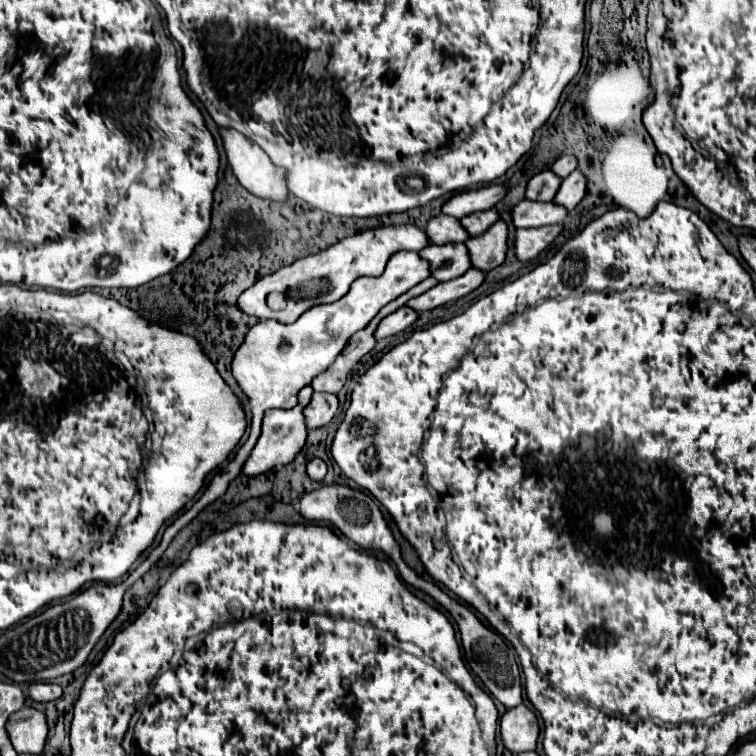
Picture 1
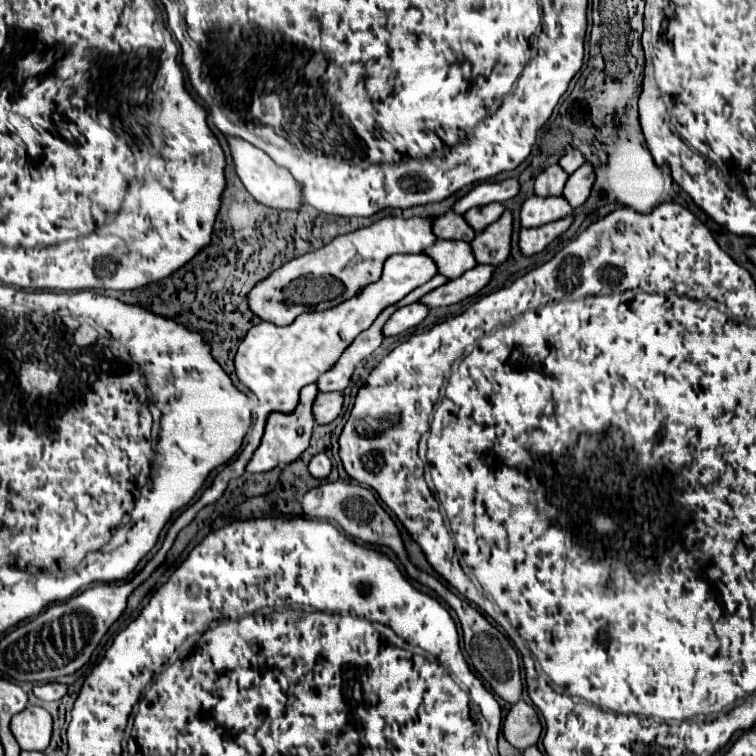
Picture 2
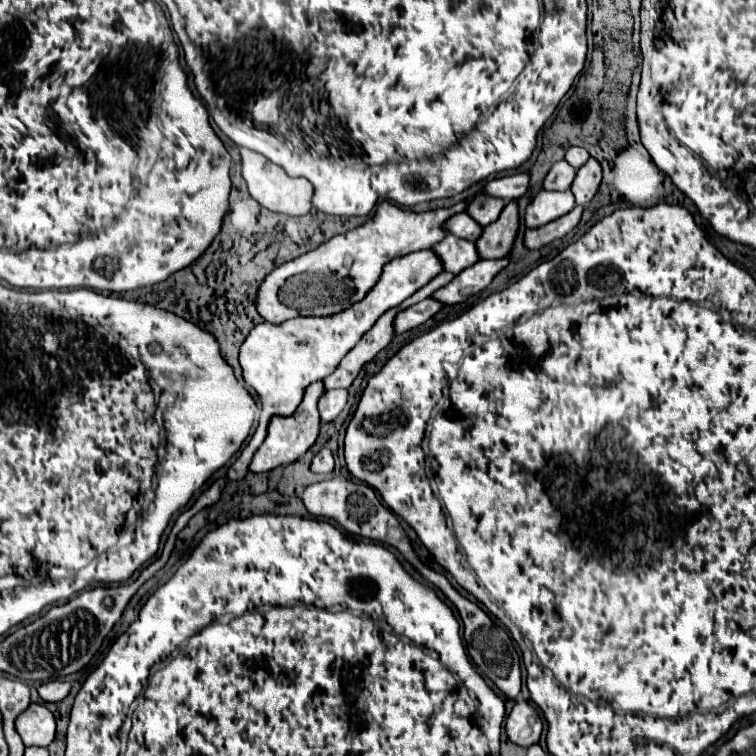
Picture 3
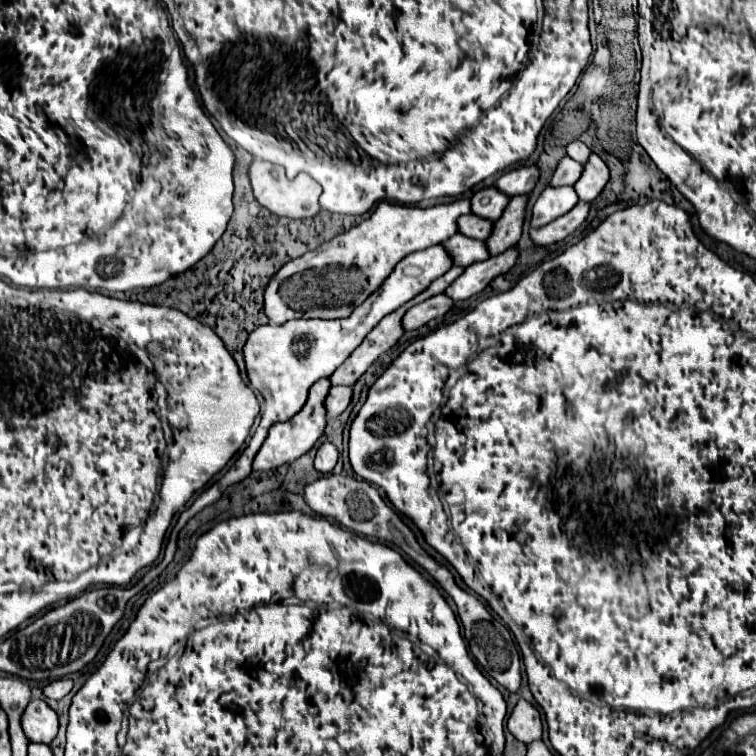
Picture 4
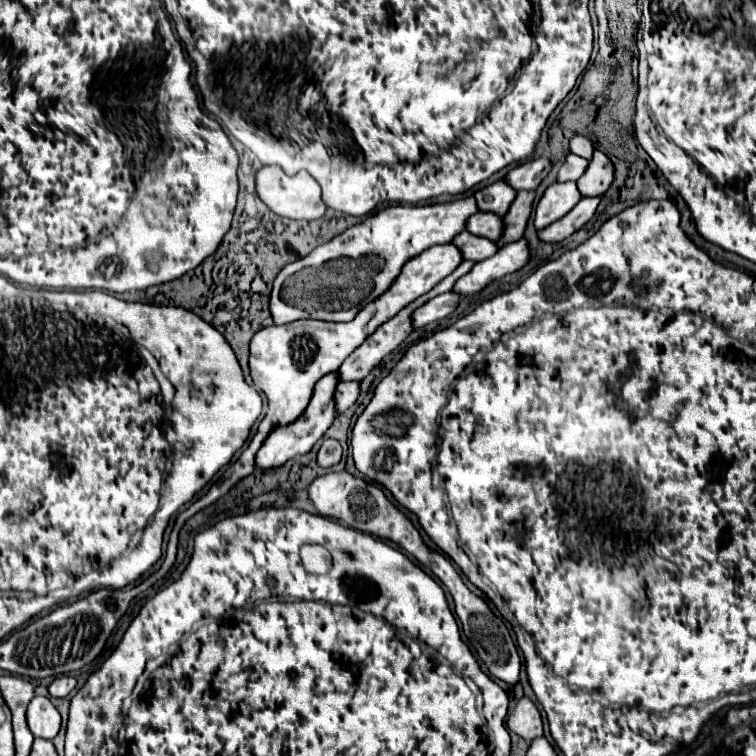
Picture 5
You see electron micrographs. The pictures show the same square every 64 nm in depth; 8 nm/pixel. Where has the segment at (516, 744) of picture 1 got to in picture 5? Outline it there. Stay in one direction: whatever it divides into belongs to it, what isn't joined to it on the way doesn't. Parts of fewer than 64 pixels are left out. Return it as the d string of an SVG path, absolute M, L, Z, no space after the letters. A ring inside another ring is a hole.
M520 698L514 712L508 716L508 728L524 740L534 740L542 736L542 718L538 708L530 698Z

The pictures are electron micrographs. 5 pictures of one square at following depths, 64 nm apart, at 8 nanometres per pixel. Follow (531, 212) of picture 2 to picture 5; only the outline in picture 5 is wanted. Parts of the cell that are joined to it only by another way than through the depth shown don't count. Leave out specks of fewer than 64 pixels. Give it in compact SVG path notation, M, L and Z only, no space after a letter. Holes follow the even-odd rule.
M556 182L548 186L536 206L536 214L534 214L536 230L542 230L552 222L560 220L562 216L566 216L572 210L572 206L578 204L580 198L582 196L576 188L576 182L566 182L566 184Z

